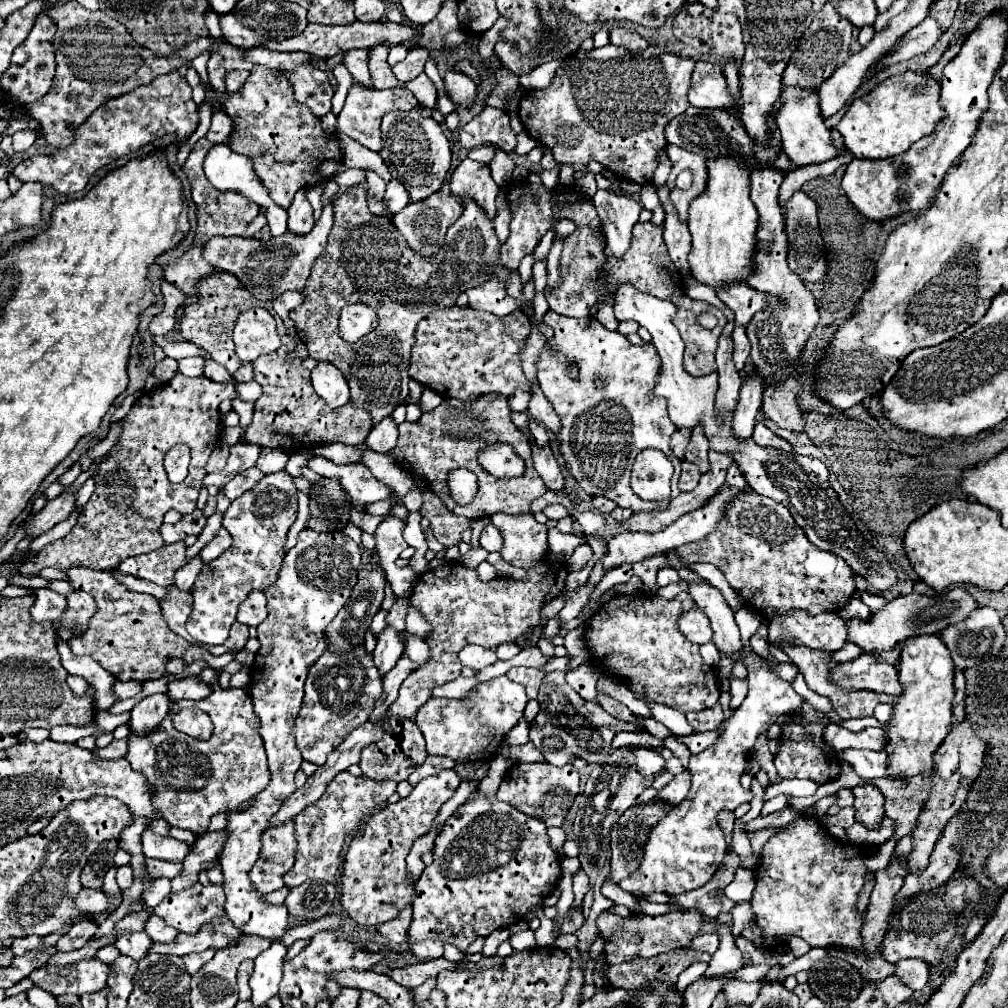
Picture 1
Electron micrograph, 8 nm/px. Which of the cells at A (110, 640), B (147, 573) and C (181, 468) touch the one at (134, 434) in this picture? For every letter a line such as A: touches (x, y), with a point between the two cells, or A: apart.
A: touches (88, 567)
B: touches (139, 554)
C: touches (188, 463)

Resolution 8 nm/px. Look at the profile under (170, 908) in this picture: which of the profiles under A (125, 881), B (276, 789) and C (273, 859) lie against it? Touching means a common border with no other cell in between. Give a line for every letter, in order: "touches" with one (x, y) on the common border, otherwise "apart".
A: apart
B: touches (224, 899)
C: apart

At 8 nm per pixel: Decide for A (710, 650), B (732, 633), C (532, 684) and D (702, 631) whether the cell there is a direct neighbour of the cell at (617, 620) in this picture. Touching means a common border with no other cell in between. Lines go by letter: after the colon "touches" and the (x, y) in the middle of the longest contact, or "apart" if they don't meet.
A: touches (703, 658)
B: touches (692, 598)
C: apart
D: touches (682, 631)

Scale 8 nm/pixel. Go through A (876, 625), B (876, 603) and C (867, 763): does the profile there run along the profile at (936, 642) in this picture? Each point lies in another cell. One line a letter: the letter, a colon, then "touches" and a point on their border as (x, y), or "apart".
A: touches (918, 635)
B: apart
C: touches (887, 762)

